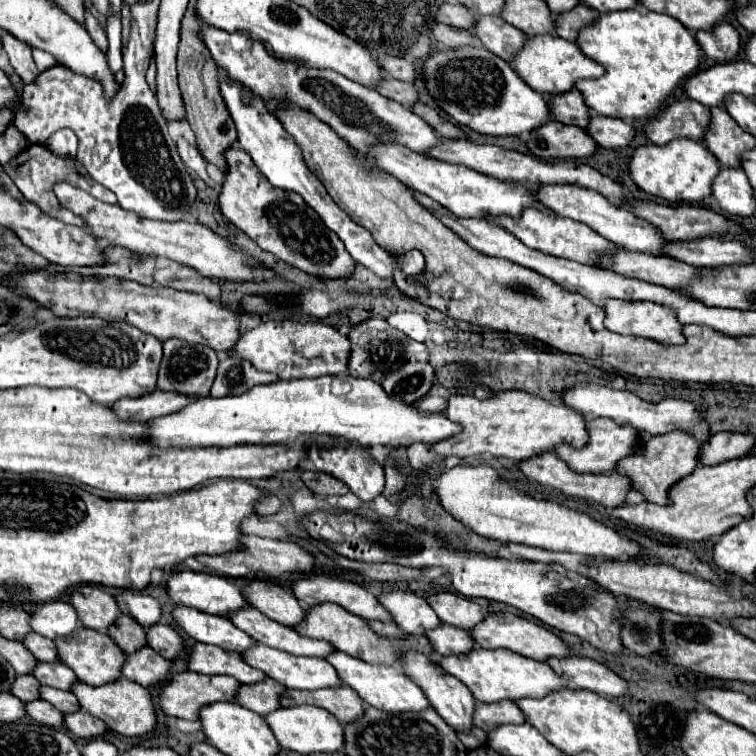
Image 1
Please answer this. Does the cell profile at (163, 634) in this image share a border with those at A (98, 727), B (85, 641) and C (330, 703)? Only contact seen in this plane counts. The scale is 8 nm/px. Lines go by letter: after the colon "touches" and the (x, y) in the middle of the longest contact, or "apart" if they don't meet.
A: apart
B: apart
C: apart

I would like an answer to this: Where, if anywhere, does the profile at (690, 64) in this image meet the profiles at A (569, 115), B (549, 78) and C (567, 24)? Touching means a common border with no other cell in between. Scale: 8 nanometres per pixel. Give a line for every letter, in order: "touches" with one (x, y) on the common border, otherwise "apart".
A: touches (584, 99)
B: touches (591, 60)
C: touches (586, 26)

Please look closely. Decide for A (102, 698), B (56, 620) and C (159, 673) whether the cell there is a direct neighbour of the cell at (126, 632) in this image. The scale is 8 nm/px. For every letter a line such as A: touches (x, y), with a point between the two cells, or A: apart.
A: apart
B: apart
C: touches (137, 649)

